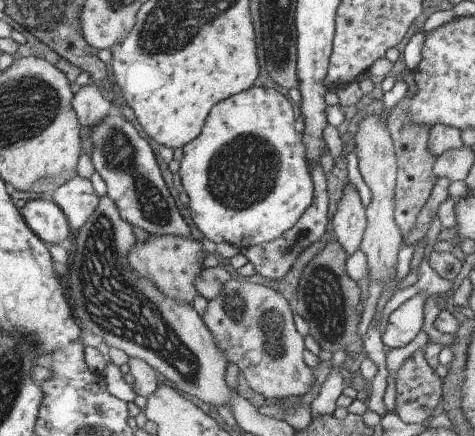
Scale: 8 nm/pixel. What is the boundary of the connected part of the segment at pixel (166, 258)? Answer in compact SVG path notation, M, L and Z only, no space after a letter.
M147 234L146 241L138 241L135 238L135 246L127 252L129 270L135 270L141 278L153 282L157 290L161 290L165 296L169 296L175 302L187 302L193 306L193 298L199 296L193 282L195 277L205 268L202 265L203 256L209 254L204 247L191 236L173 236L173 234Z

